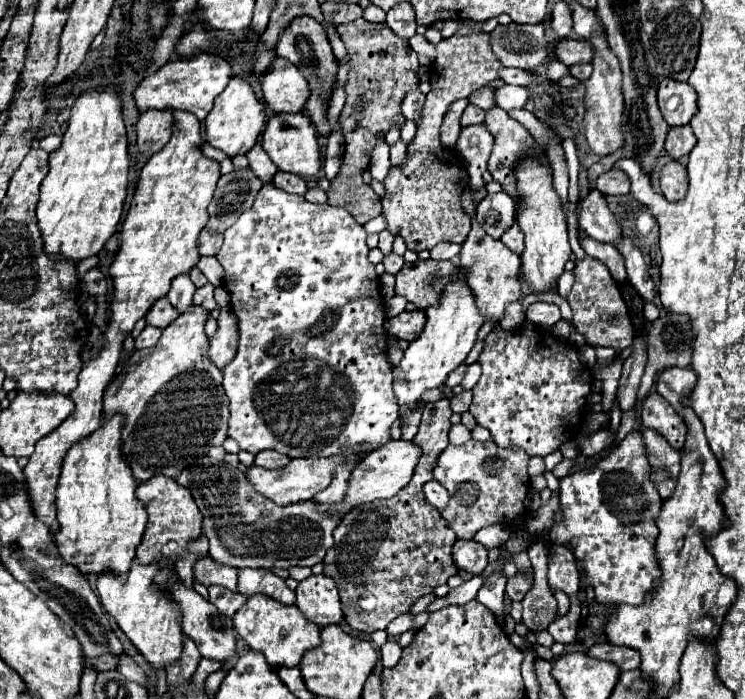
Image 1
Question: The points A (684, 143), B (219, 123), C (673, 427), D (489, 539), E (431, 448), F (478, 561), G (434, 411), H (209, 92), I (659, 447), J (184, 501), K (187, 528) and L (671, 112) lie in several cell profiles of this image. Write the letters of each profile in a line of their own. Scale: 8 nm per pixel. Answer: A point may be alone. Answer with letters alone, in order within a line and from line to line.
A
B
C
D
E G
F
H
I
J K
L

